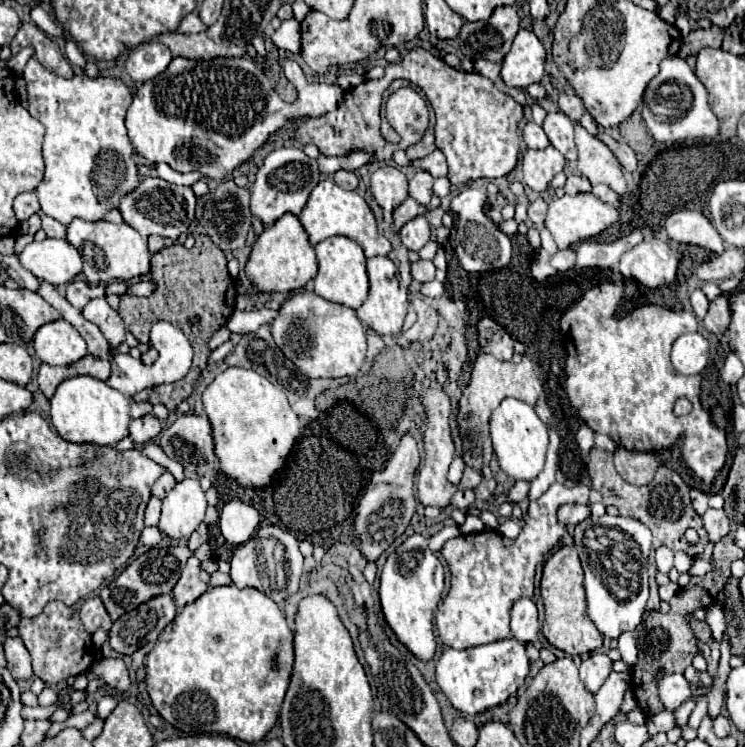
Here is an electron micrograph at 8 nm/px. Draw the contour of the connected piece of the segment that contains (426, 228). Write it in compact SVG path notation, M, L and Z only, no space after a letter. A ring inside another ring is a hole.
M416 216L408 224L404 224L400 230L400 238L408 250L420 250L430 240L430 224L426 216Z

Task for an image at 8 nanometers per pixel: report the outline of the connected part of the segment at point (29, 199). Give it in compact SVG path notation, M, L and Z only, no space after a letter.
M36 192L18 194L16 200L14 200L14 212L16 212L16 218L20 222L28 220L32 214L38 214L40 212L40 204L38 204L38 198L36 198Z

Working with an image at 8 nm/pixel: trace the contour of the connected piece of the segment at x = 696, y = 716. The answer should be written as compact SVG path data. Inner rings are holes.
M698 698L698 704L696 704L696 708L692 710L692 714L690 714L690 720L688 720L688 726L690 728L698 728L700 726L700 722L704 720L704 716L708 714L708 710L706 710L706 700L704 698Z

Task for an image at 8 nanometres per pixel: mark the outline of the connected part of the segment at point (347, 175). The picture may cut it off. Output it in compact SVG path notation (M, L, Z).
M338 170L338 172L334 174L334 182L336 182L340 188L344 188L344 190L356 190L356 186L358 186L356 174L354 174L354 172L346 172L346 170Z

